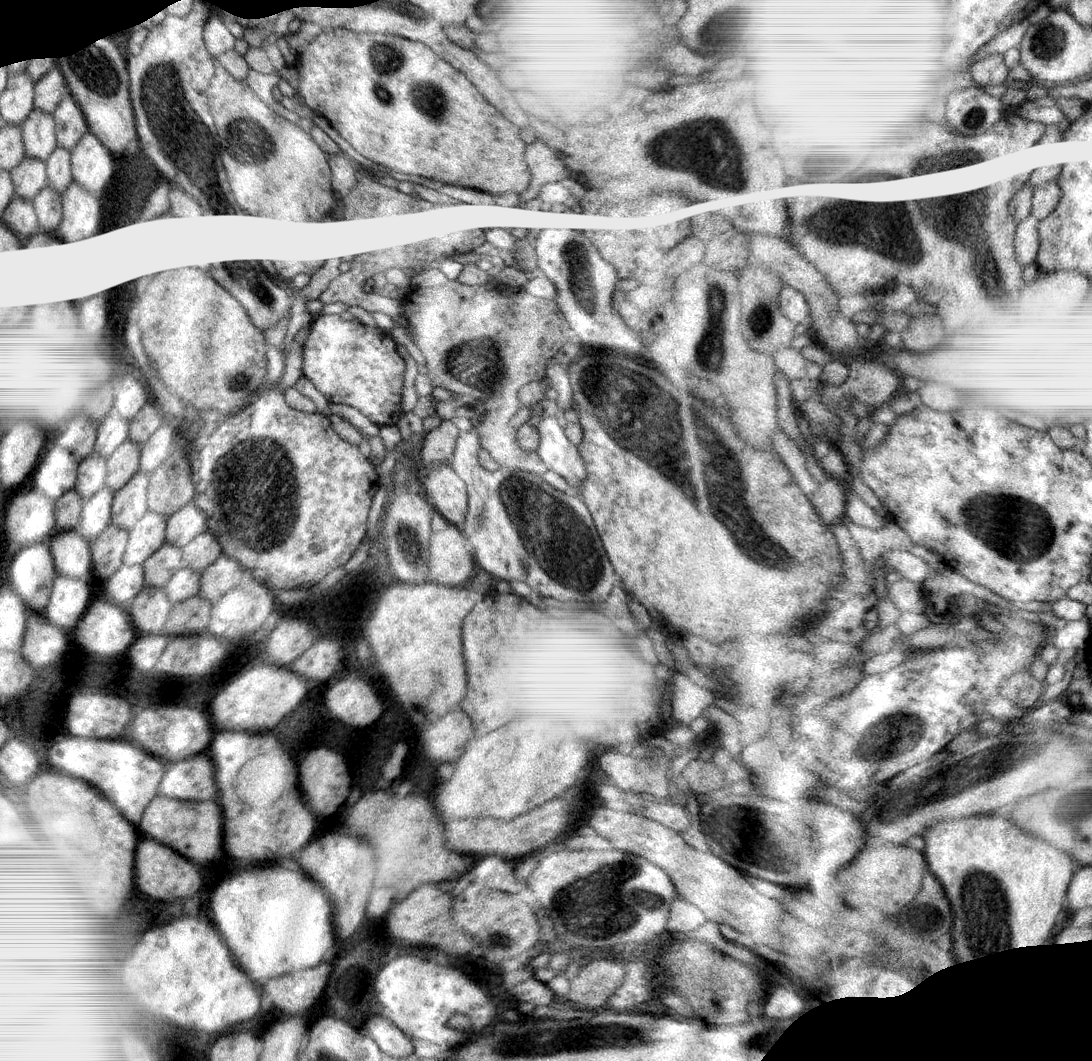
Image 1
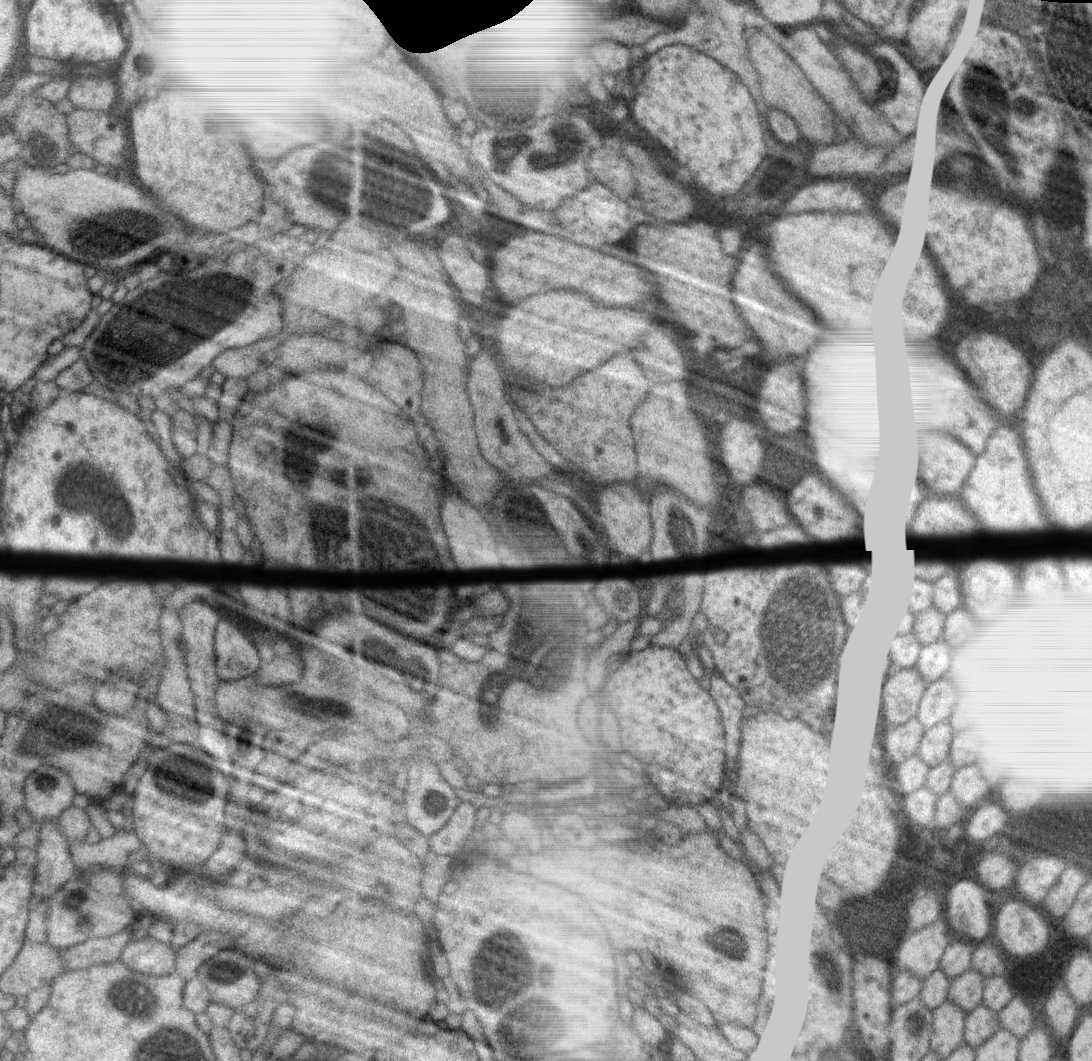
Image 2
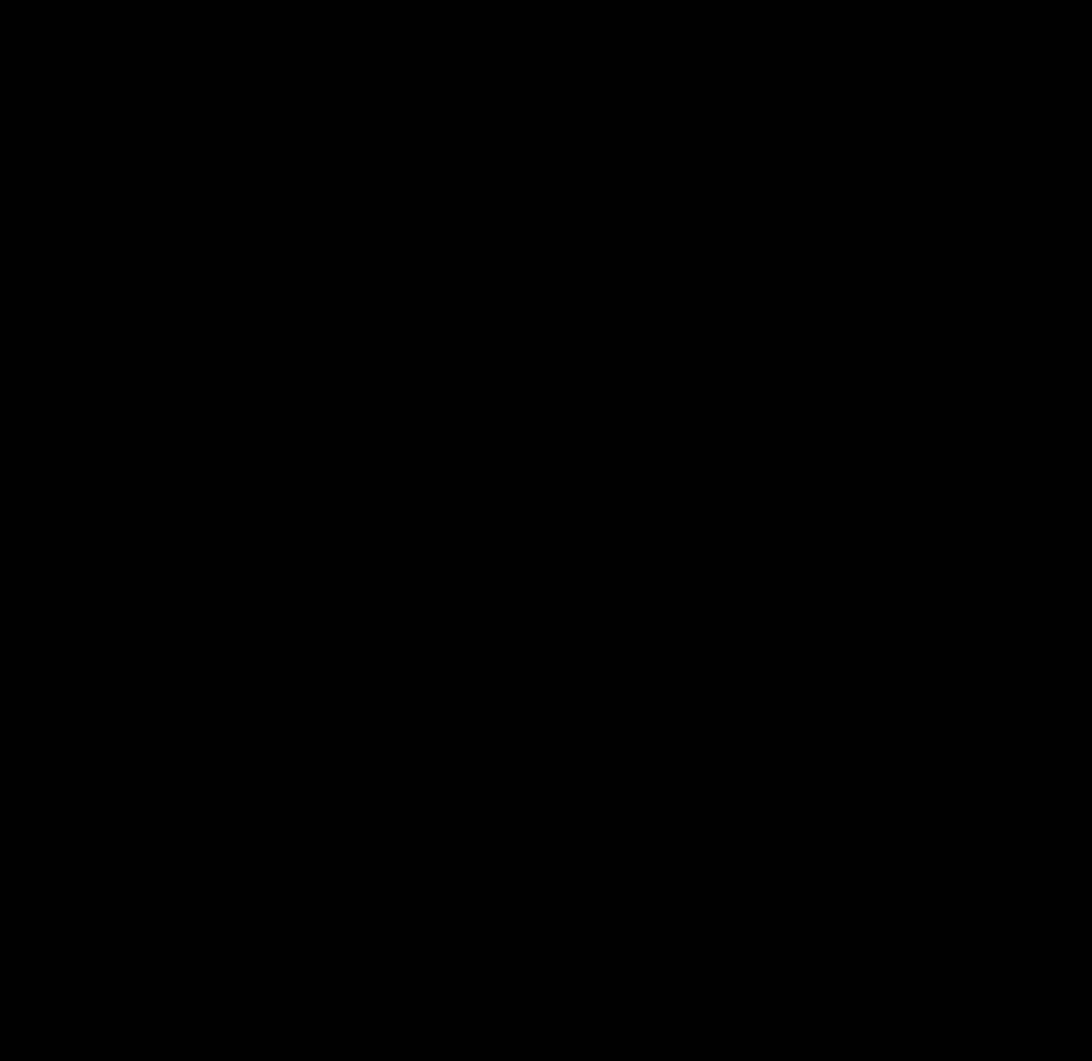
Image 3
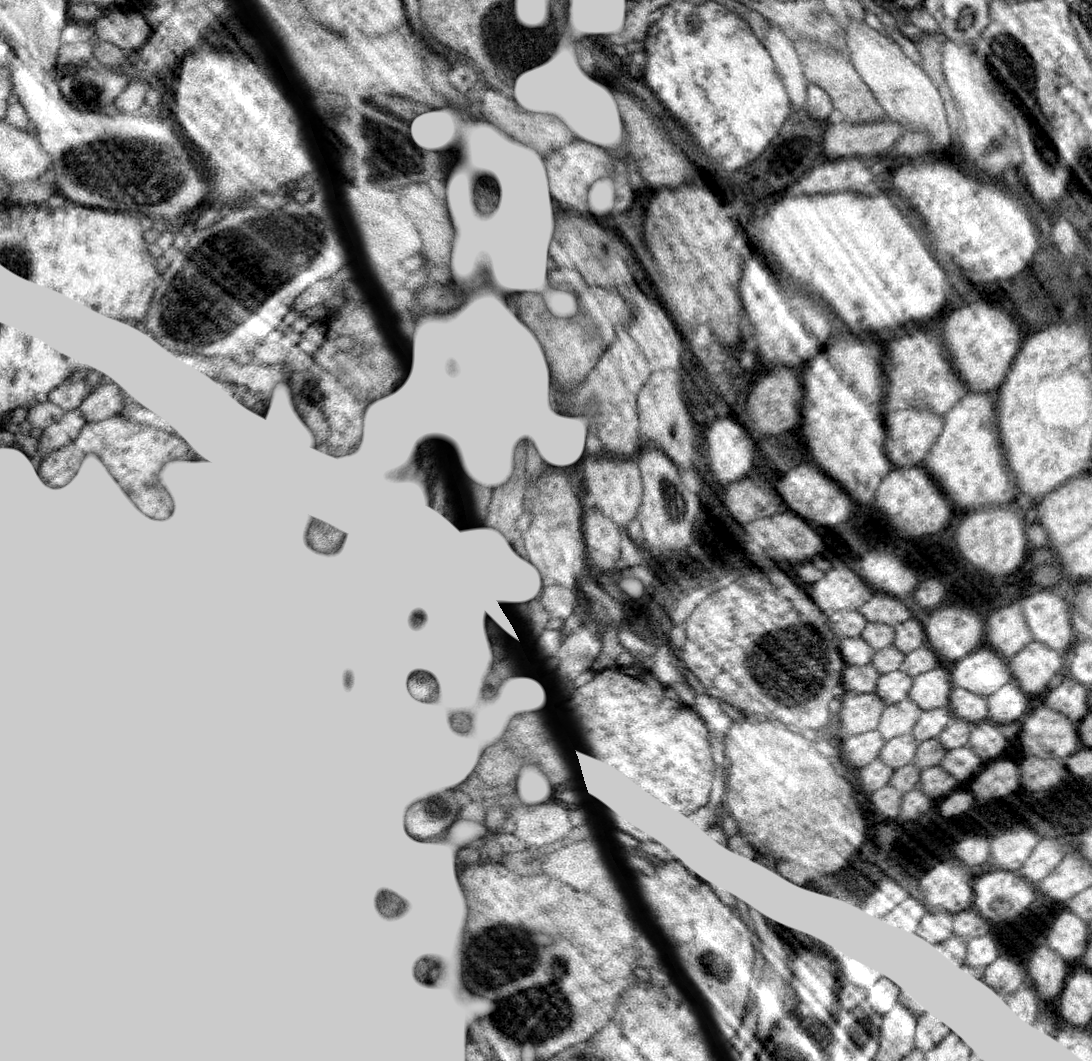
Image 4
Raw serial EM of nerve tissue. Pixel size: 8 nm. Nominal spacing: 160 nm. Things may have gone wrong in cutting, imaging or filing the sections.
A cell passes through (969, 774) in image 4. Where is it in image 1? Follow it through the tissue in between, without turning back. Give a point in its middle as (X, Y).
(55, 473)

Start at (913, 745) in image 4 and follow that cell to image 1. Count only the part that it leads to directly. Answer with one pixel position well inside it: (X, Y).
(120, 465)

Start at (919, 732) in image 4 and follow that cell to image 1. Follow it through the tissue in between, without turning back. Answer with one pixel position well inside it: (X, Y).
(93, 517)

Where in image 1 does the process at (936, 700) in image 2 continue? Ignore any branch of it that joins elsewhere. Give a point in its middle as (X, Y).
(126, 505)

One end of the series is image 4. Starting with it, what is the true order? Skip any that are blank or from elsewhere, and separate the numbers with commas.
4, 2, 1

